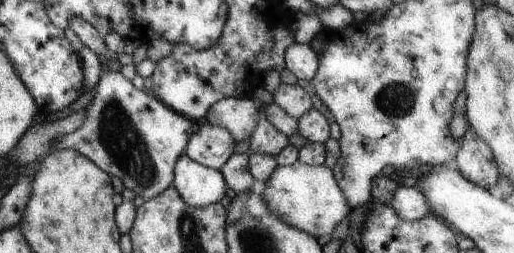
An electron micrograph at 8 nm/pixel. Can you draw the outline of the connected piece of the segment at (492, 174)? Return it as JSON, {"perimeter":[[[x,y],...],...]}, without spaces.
{"perimeter":[[[468,130],[462,137],[462,146],[455,156],[457,169],[465,179],[491,192],[497,192],[498,167],[485,141]]]}

